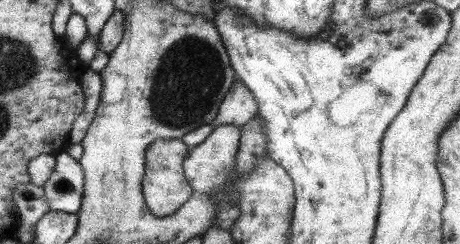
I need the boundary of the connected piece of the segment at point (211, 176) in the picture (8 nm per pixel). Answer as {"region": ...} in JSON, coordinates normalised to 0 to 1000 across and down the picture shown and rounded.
{"region":[[[472,512],[457,553],[430,598],[413,607],[413,627],[396,664],[396,693],[404,750],[422,787],[443,795],[457,779],[474,775],[496,734],[500,701],[517,627],[522,529],[513,512]]]}

